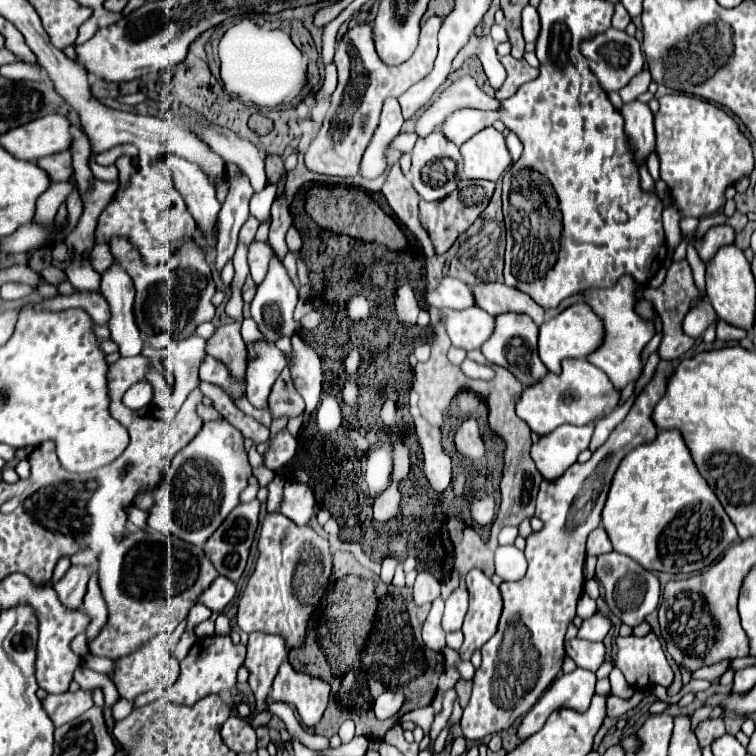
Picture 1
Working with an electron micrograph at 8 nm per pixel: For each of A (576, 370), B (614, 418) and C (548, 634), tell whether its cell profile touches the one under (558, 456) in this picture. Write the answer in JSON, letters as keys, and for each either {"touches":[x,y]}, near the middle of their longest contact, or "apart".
{"A":{"touches":[564,424]},"B":{"touches":[592,435]},"C":{"touches":[561,475]}}

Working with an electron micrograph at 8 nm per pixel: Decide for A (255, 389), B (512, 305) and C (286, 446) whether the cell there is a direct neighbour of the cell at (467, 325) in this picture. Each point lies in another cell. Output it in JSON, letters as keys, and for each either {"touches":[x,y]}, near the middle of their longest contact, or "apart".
{"A":"apart","B":{"touches":[484,310]},"C":"apart"}

